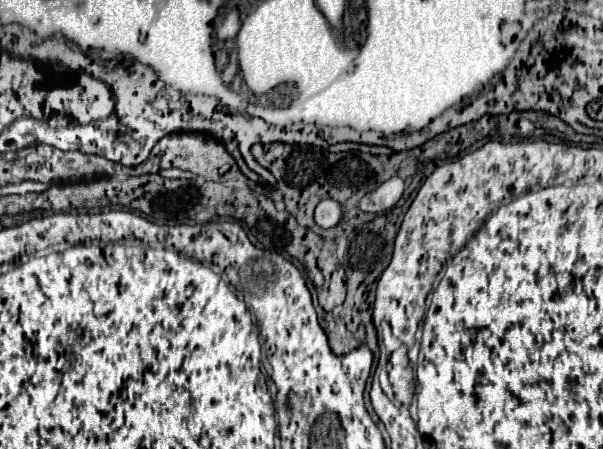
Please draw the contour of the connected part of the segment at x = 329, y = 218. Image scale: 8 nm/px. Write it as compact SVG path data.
M321 200L315 208L315 222L321 228L333 226L333 200Z

